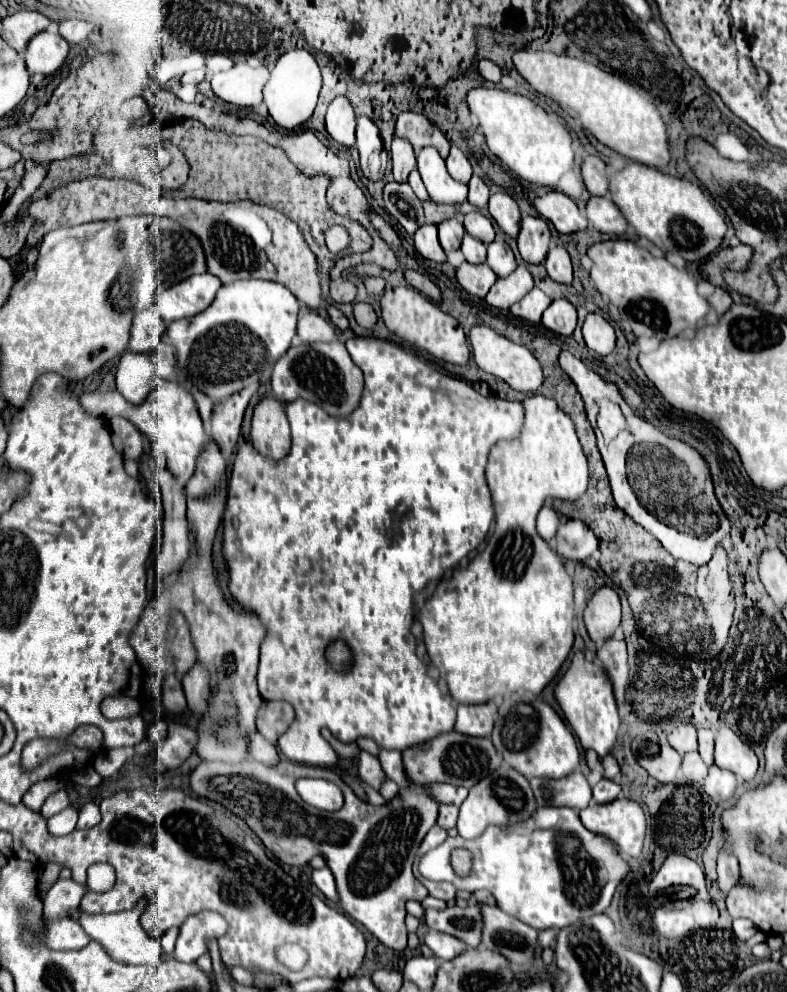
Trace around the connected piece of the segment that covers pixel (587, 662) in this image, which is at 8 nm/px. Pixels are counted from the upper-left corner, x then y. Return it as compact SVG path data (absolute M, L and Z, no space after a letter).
M577 652L571 662L571 668L565 672L565 676L555 686L555 698L561 710L565 712L565 718L569 720L571 728L579 736L583 748L595 750L601 758L605 758L617 742L621 720L619 720L611 682L607 680L607 674L603 672L603 668L595 664L593 658L589 658L587 654Z

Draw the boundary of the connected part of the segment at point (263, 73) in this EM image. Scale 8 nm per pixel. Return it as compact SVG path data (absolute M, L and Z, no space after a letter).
M237 64L227 72L215 74L211 80L213 92L235 106L259 106L263 96L263 84L267 82L269 70L265 66Z

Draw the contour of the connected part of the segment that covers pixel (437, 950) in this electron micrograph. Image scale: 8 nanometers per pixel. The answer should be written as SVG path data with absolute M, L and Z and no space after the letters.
M429 930L425 934L425 940L423 940L437 958L441 960L451 960L455 958L459 952L463 952L465 944L461 940L455 940L453 936L449 934L443 934L443 932L437 932L437 930Z

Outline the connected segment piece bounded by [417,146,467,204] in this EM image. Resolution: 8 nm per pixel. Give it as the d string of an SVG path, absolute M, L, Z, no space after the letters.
M433 146L421 148L421 152L417 154L417 164L423 184L433 202L461 204L467 200L467 184L451 178L451 174L445 168L445 160Z

